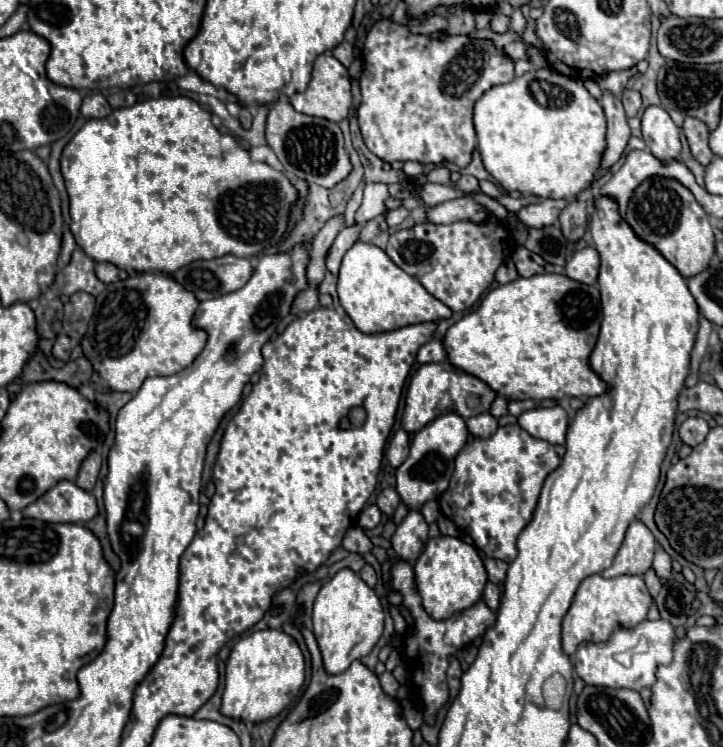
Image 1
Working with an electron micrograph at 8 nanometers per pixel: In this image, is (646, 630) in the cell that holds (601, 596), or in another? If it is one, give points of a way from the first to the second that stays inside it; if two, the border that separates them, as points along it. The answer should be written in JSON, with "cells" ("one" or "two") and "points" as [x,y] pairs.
{"cells":"two","points":[[573,657],[582,642],[606,641],[606,638],[609,638],[610,634],[613,634],[613,631],[619,625],[635,626],[647,618]]}

